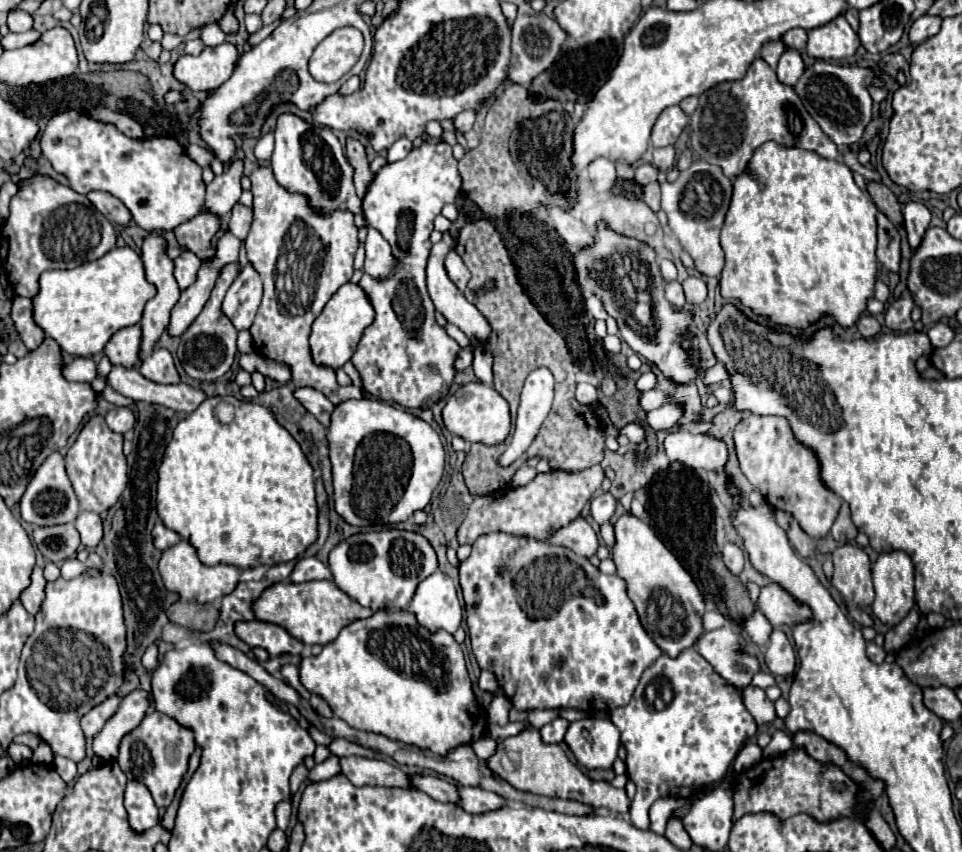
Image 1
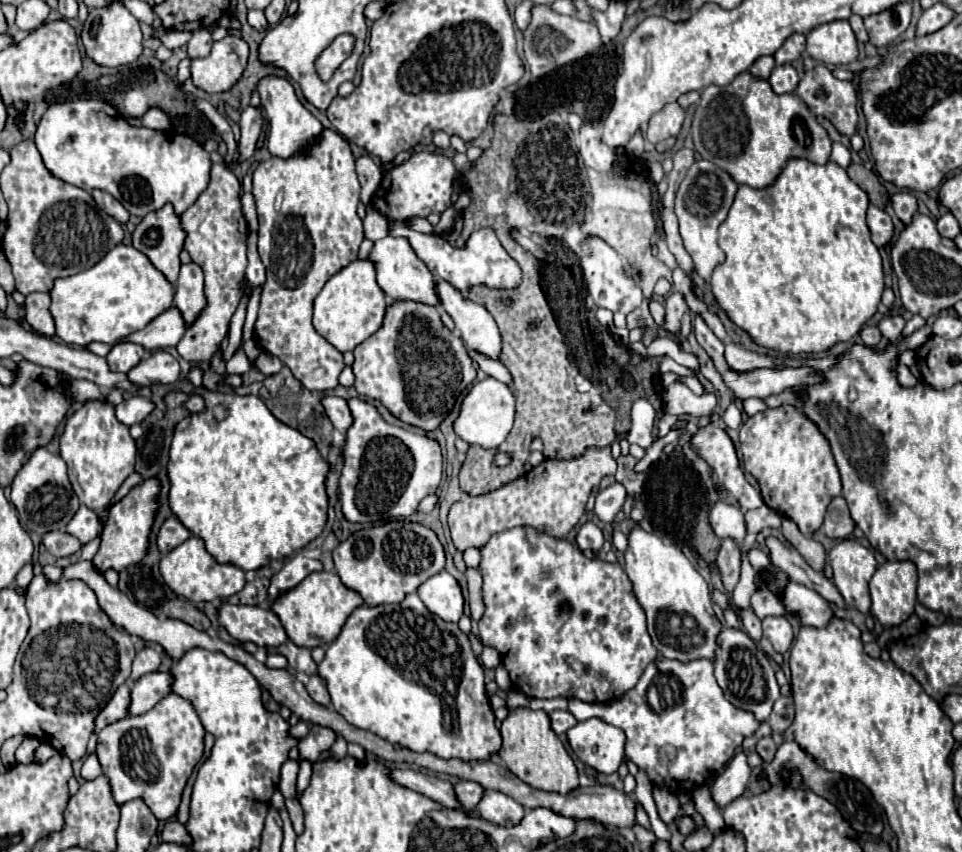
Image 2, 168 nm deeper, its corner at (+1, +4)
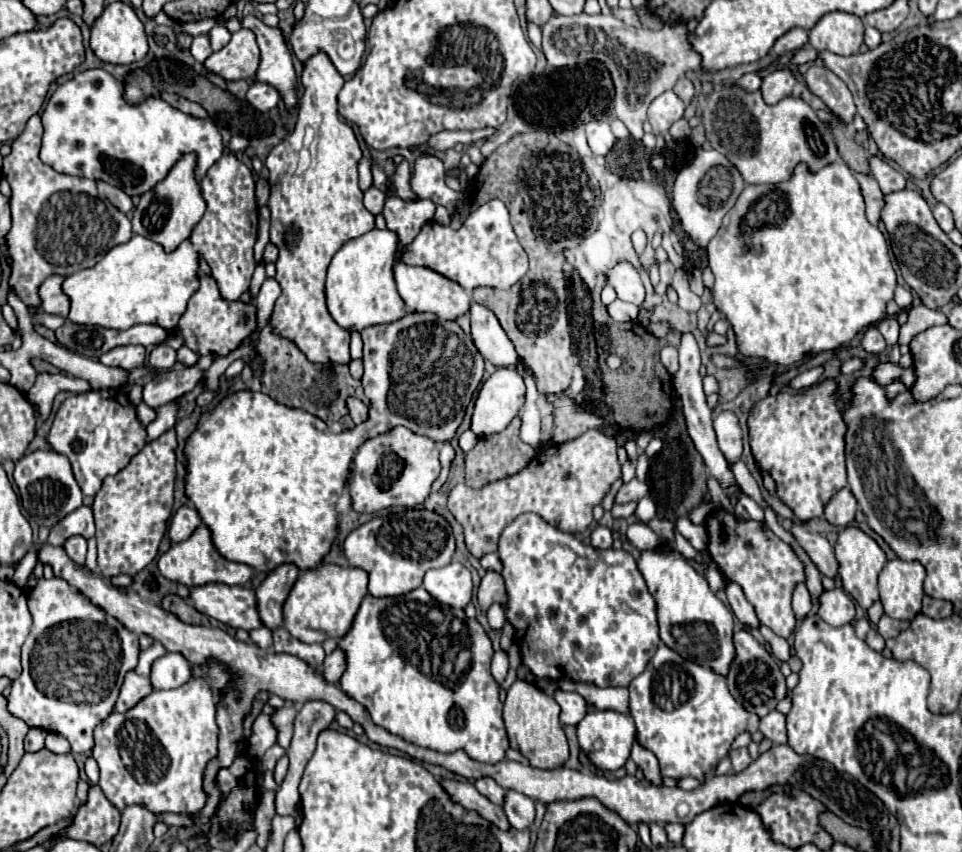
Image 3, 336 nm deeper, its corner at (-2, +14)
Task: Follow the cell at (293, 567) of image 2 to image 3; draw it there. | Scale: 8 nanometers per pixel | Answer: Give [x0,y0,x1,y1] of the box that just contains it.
[256,562,300,630]

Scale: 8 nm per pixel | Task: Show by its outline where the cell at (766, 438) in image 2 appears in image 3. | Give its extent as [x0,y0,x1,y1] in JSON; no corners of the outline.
[748,380,846,522]

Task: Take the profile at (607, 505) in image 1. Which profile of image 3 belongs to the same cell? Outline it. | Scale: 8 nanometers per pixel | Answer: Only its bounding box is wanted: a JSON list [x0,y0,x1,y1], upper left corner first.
[616,478,648,504]

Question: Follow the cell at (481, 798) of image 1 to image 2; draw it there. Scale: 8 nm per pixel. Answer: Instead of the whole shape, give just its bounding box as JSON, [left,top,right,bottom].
[475,790,525,828]

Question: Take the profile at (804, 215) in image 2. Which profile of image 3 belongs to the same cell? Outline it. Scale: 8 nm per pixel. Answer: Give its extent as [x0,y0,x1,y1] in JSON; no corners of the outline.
[706,162,896,366]

